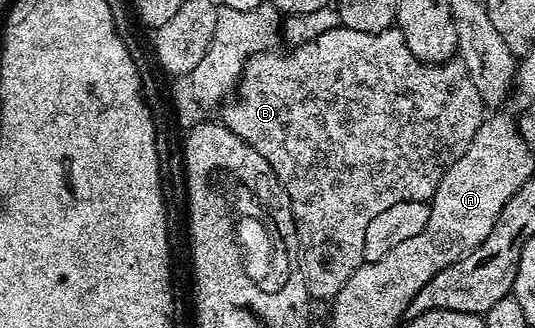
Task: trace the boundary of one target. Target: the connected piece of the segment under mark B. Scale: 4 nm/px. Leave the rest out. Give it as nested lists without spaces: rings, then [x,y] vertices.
[[[337,27],[323,31],[322,35],[318,35],[312,42],[294,45],[284,51],[285,53],[265,51],[252,54],[244,64],[240,84],[237,85],[234,96],[219,110],[221,113],[218,117],[227,129],[238,135],[238,139],[250,143],[250,147],[254,147],[254,151],[258,151],[258,155],[262,155],[262,159],[270,163],[274,175],[278,175],[292,204],[292,218],[300,240],[300,259],[308,296],[312,299],[331,299],[338,295],[338,291],[342,291],[342,287],[346,287],[346,279],[350,279],[350,275],[354,275],[354,271],[358,271],[358,267],[364,264],[366,227],[370,227],[370,222],[382,211],[394,207],[394,203],[431,202],[438,183],[442,183],[444,172],[458,159],[462,159],[462,151],[470,147],[470,139],[474,139],[478,127],[482,127],[486,106],[482,95],[478,95],[478,87],[474,87],[474,79],[470,79],[470,71],[466,71],[466,63],[459,59],[444,61],[440,65],[428,65],[425,61],[419,61],[410,52],[410,47],[406,47],[406,39],[402,39],[399,29],[395,27],[381,33]]]

